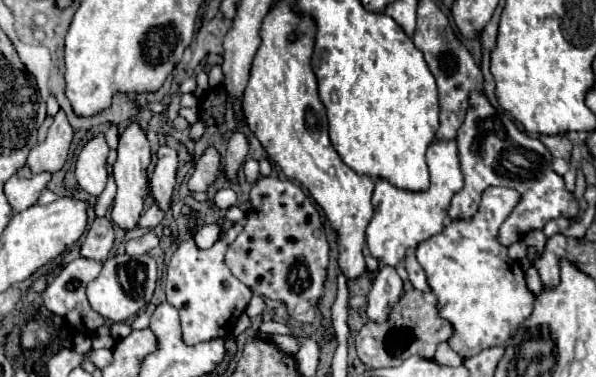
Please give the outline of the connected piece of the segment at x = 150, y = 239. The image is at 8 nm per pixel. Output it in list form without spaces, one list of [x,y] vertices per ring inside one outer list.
[[[147,231],[143,237],[127,241],[127,253],[129,255],[143,255],[143,253],[149,253],[151,249],[155,249],[157,245],[159,245],[159,237],[155,235],[155,231]]]

